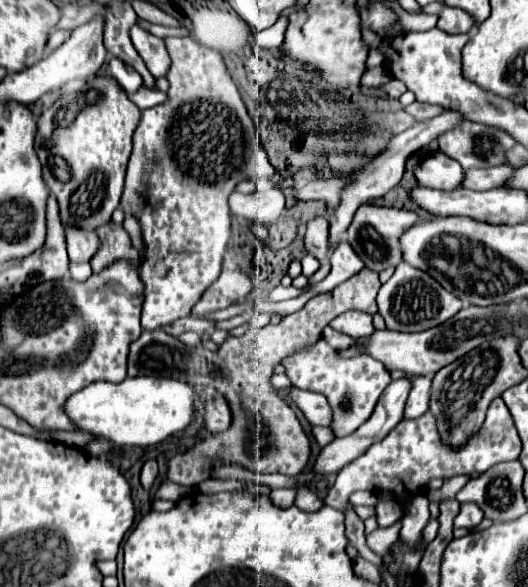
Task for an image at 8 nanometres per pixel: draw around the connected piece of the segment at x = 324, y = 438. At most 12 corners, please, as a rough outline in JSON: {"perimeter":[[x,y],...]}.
{"perimeter":[[312,426],[318,444],[324,448],[336,436],[330,428]]}

